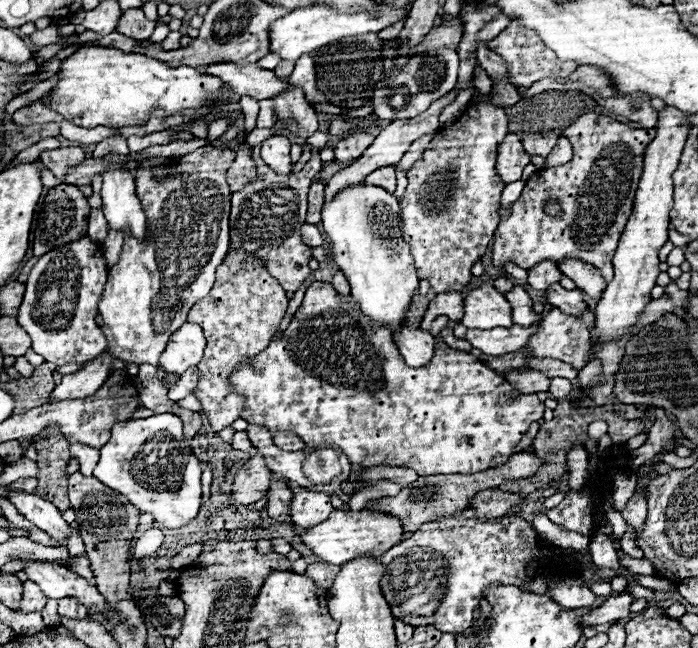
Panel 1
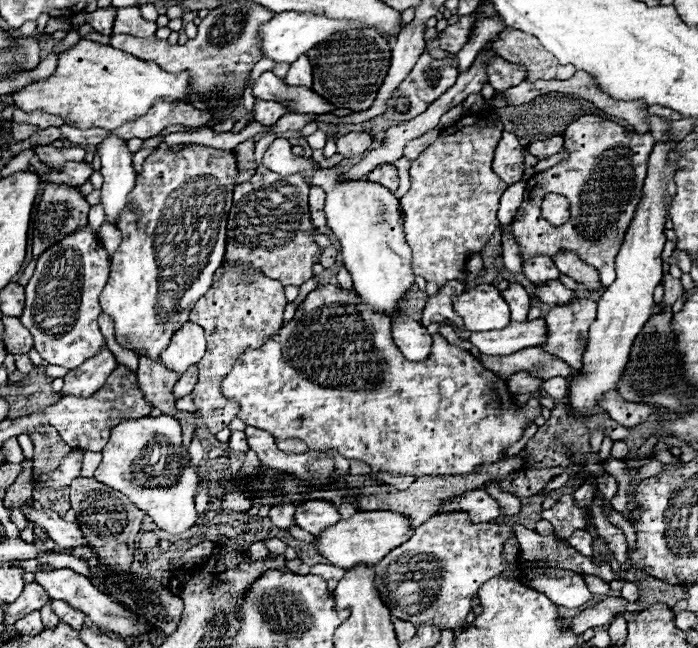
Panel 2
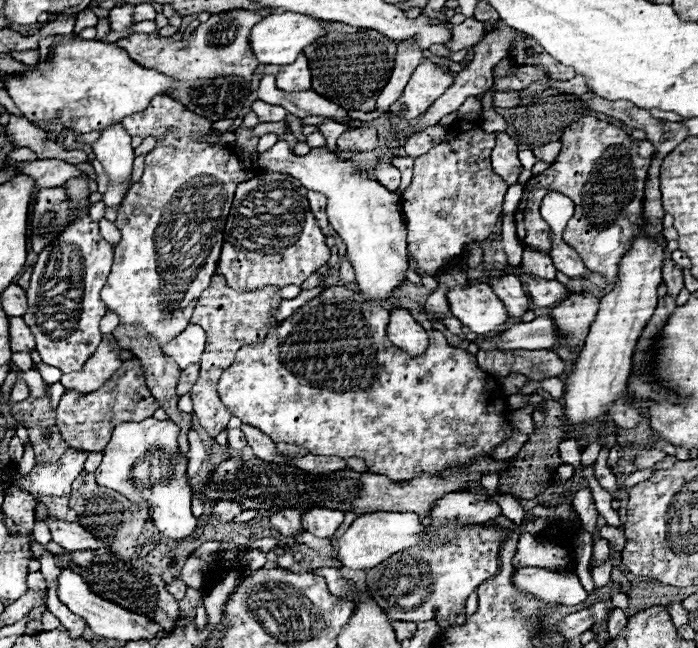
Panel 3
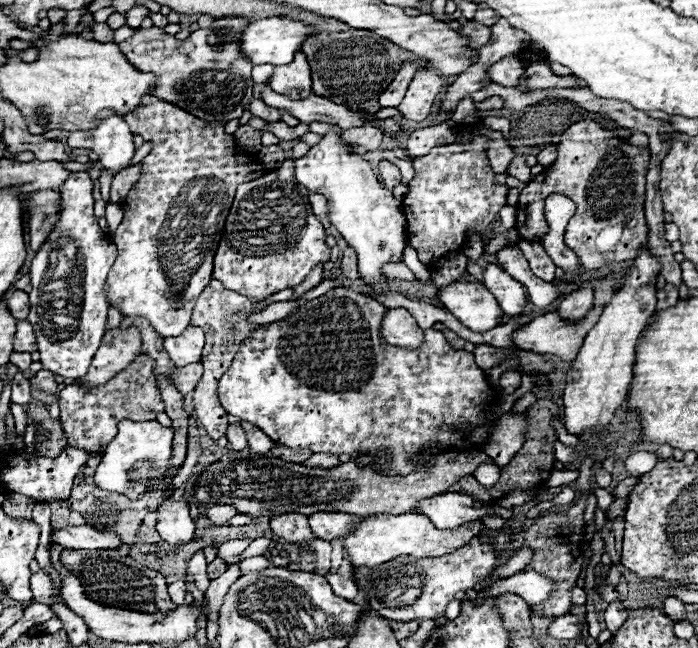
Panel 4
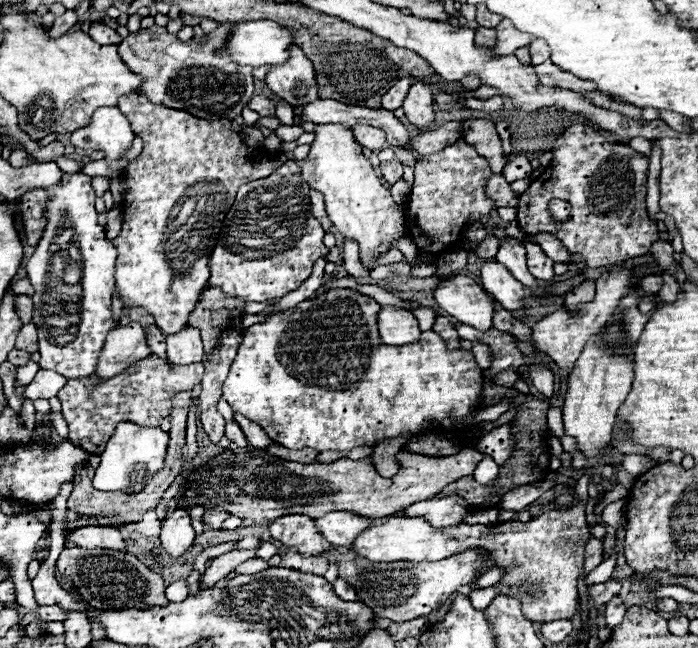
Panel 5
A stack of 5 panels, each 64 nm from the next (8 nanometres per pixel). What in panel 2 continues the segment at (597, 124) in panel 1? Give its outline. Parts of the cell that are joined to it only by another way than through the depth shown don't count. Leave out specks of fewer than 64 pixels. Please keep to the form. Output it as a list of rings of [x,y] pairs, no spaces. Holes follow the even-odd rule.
[[[588,114],[572,122],[564,132],[564,148],[568,150],[568,158],[540,174],[534,174],[526,182],[524,202],[520,204],[514,222],[510,224],[512,234],[520,246],[522,260],[526,262],[534,256],[554,256],[558,250],[576,252],[586,264],[598,270],[602,286],[610,286],[616,280],[614,260],[620,252],[624,234],[640,204],[640,194],[648,172],[648,158],[652,146],[654,146],[652,134],[634,134],[624,126],[612,120],[604,120],[600,116]],[[550,192],[566,196],[572,206],[570,220],[558,228],[550,226],[540,214],[542,198]],[[614,230],[618,236],[610,250],[600,254],[588,252],[596,244],[596,240],[612,234]]]

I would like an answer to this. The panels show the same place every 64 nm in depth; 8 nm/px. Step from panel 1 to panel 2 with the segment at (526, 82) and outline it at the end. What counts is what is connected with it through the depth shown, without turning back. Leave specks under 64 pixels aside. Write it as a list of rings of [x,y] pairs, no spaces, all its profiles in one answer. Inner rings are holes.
[[[506,28],[494,42],[494,50],[508,62],[528,68],[528,80],[566,80],[576,70],[572,66],[562,66],[542,44],[520,30]]]

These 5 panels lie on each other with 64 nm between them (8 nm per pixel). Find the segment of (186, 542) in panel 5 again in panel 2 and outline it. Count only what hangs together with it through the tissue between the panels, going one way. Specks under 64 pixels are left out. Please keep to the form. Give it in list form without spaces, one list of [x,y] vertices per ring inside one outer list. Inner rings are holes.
[[[144,416],[114,426],[94,478],[128,496],[130,502],[152,516],[154,524],[168,534],[182,534],[196,524],[194,494],[198,474],[190,466],[188,452],[180,440],[180,424],[172,416]]]

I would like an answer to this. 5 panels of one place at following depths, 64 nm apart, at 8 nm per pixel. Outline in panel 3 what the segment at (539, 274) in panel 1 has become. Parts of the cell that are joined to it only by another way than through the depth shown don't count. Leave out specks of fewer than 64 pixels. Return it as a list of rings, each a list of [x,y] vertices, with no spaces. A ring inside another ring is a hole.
[[[524,246],[522,264],[532,276],[538,276],[538,278],[544,278],[544,280],[554,280],[554,276],[556,276],[556,268],[554,268],[548,252],[540,252],[536,248]]]

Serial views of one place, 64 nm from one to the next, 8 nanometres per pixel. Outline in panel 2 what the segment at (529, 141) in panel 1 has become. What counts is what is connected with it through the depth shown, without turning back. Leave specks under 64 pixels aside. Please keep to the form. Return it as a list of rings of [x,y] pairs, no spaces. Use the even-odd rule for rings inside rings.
[[[554,136],[554,138],[550,138],[550,140],[538,140],[538,142],[532,142],[530,146],[528,146],[528,152],[530,154],[534,154],[538,160],[542,160],[542,158],[550,158],[550,156],[554,156],[554,154],[558,154],[560,150],[562,150],[562,136]]]

